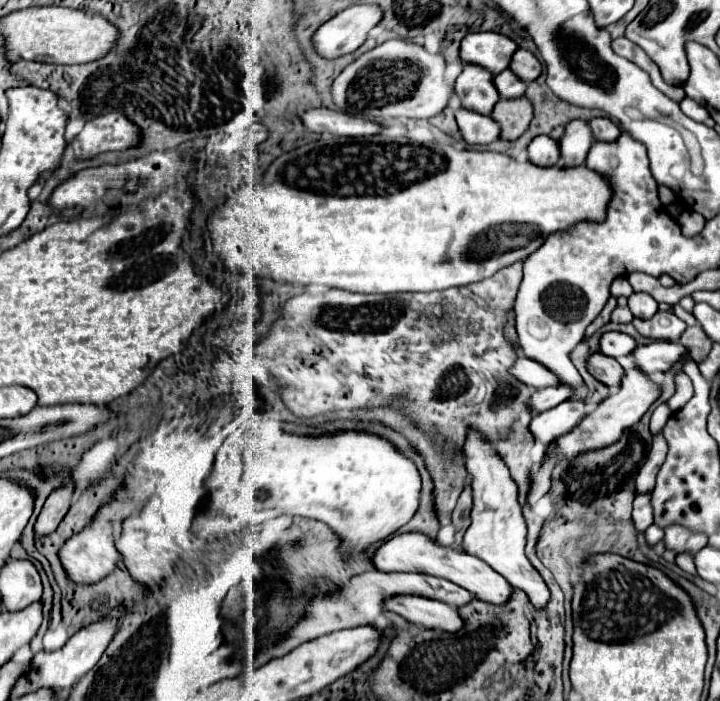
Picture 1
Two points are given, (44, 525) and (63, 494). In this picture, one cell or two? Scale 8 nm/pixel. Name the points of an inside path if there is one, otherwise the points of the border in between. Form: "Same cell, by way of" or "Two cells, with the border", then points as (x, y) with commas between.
Same cell, by way of (52, 510)

